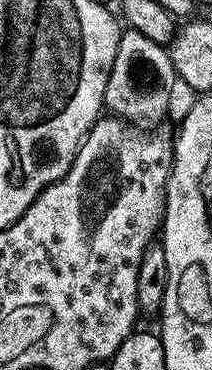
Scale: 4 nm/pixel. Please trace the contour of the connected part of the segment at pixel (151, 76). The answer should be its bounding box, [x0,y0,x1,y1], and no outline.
[103,29,177,132]

